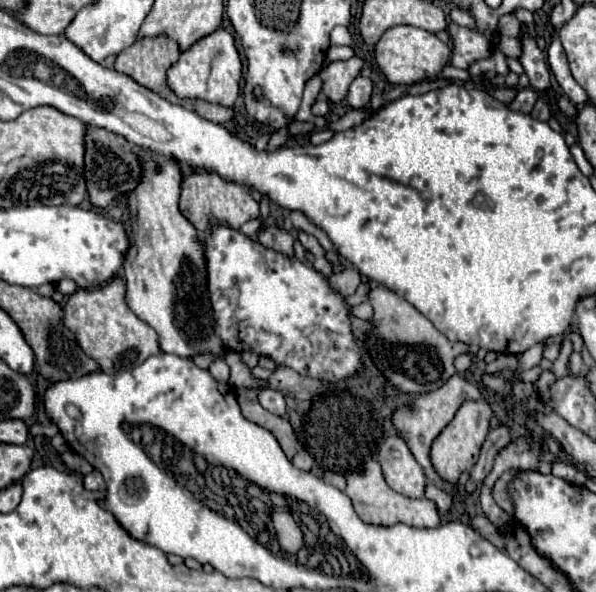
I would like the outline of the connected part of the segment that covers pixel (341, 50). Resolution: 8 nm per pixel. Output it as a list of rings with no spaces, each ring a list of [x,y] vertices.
[[[330,46],[327,57],[330,61],[348,60],[355,52],[349,46]]]

